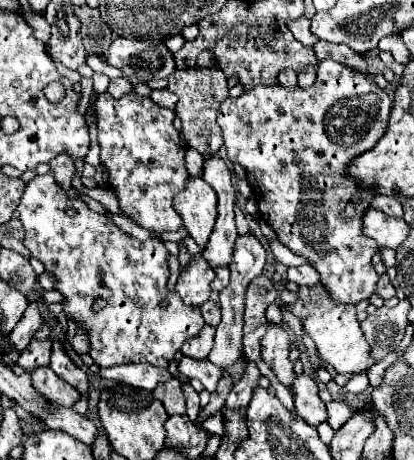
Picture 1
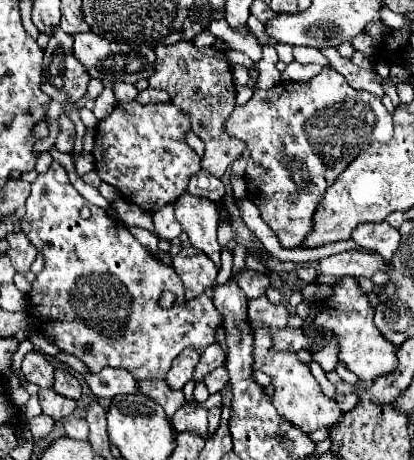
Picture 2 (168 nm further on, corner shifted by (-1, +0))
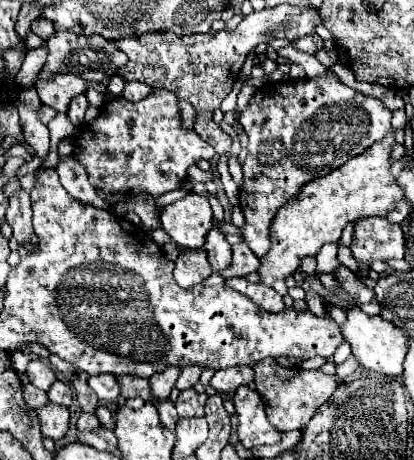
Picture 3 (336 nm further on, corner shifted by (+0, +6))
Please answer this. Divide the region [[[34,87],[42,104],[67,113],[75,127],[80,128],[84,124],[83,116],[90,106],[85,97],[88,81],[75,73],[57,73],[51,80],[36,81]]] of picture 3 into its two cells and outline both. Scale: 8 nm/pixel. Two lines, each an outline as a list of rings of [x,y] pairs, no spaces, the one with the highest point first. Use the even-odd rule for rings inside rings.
[[[57,73],[51,80],[36,81],[34,87],[42,104],[66,113],[70,100],[88,89],[89,83],[75,73]]]
[[[85,91],[78,95],[74,96],[69,103],[69,109],[67,109],[67,116],[71,123],[75,127],[81,127],[84,124],[83,116],[85,116],[85,110],[87,110],[88,106],[90,106],[89,101],[85,97]]]

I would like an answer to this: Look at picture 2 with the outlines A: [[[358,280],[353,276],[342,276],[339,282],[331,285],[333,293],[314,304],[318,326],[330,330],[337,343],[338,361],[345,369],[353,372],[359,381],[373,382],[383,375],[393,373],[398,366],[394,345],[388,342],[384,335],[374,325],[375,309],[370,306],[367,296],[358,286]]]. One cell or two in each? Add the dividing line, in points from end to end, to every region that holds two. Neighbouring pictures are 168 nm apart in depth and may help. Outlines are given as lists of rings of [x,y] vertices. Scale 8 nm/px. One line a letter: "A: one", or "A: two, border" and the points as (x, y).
A: one

